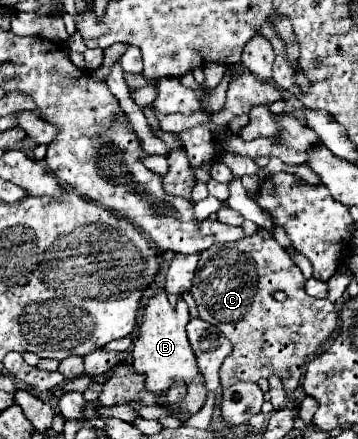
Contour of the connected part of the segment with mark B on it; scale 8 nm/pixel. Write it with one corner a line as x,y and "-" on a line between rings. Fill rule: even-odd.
158,289
156,295
148,299
148,303
142,307
142,311
144,315
140,319
138,335
132,345
132,365
138,373
146,375
146,389
152,393
164,393
174,381
184,381
188,385
184,403
172,411
176,417
180,417
182,413
194,415
204,405
206,389
204,389
202,375
198,373
194,351
186,337
186,323
190,319
188,305
184,303
184,299
178,299
176,305
170,305
166,293

